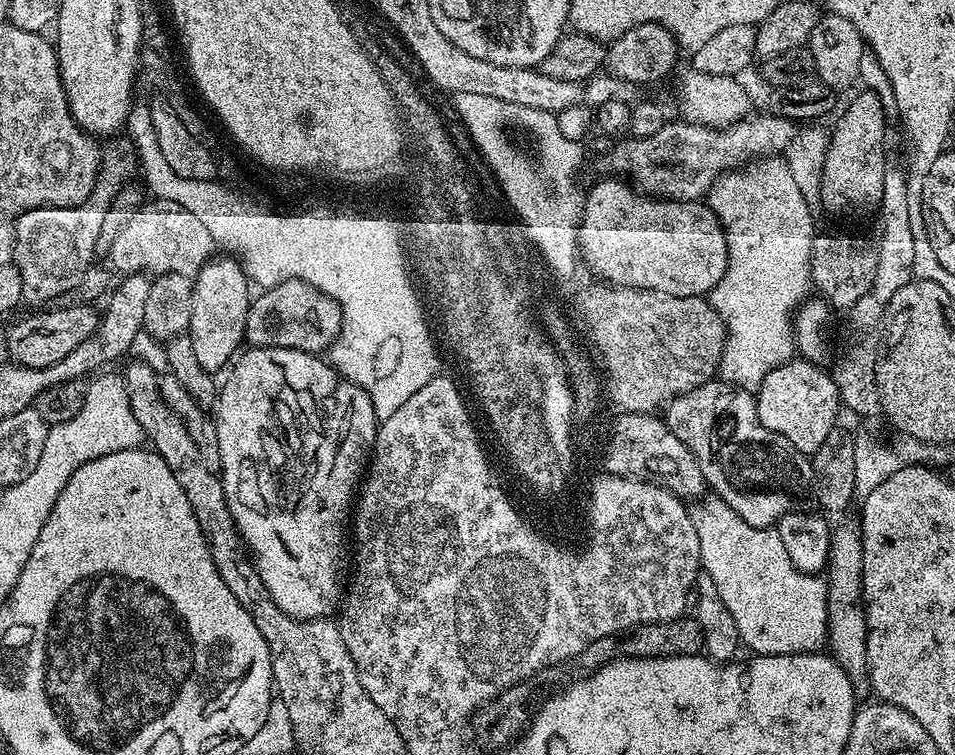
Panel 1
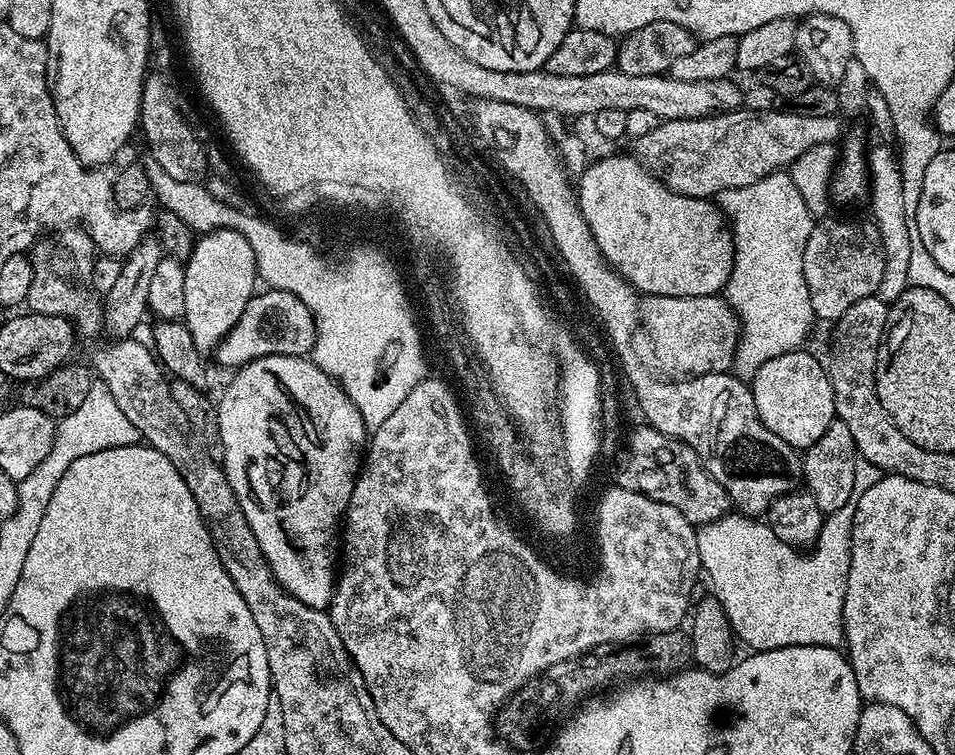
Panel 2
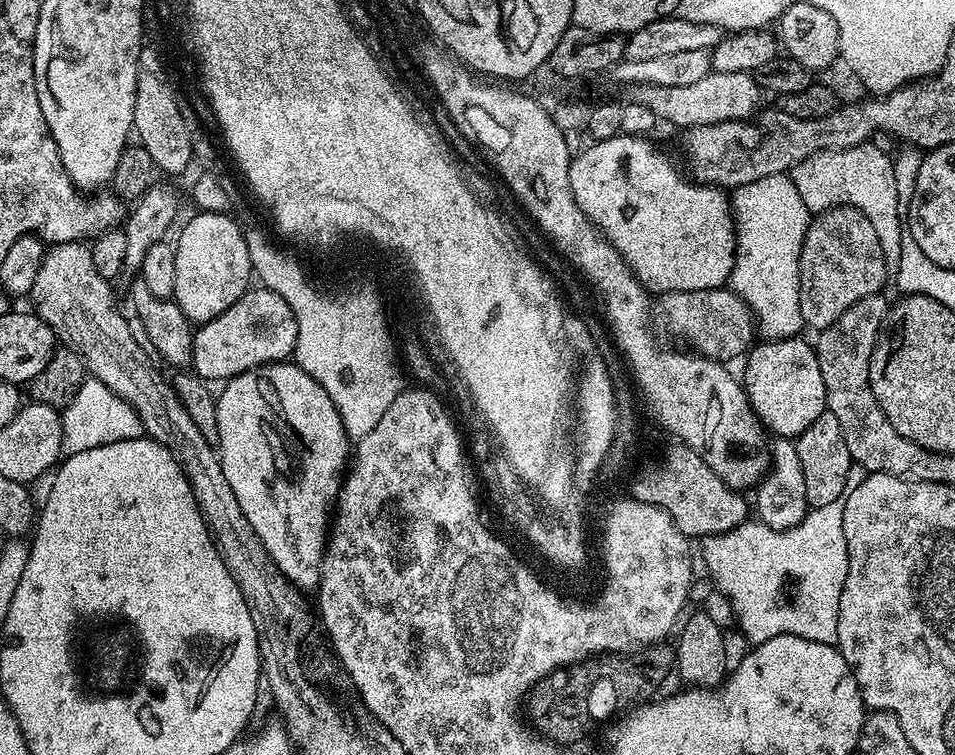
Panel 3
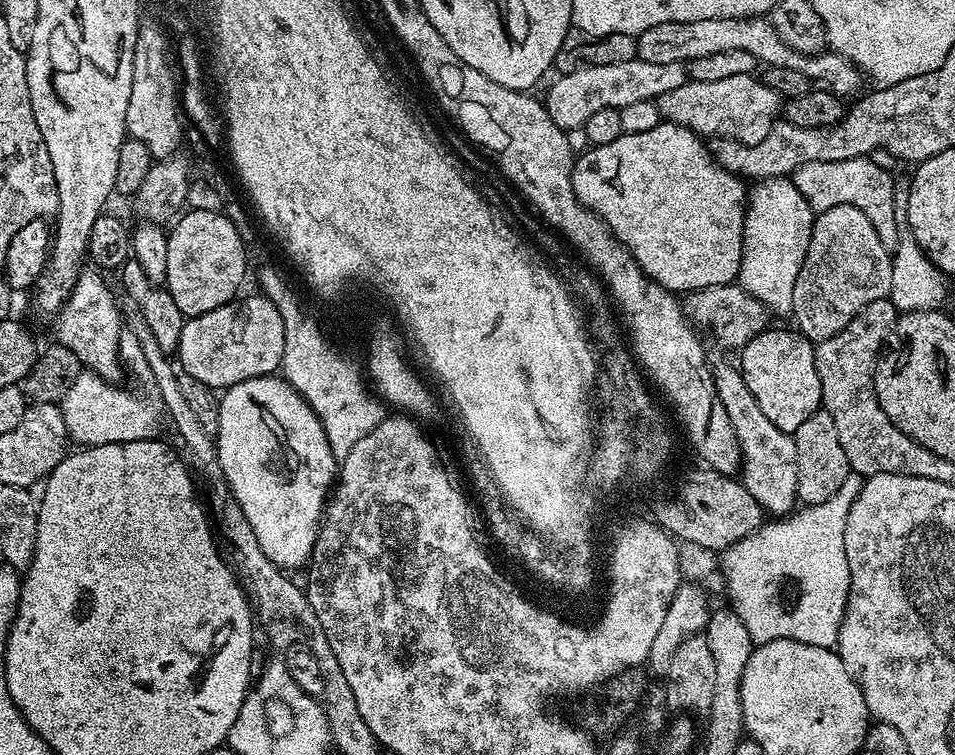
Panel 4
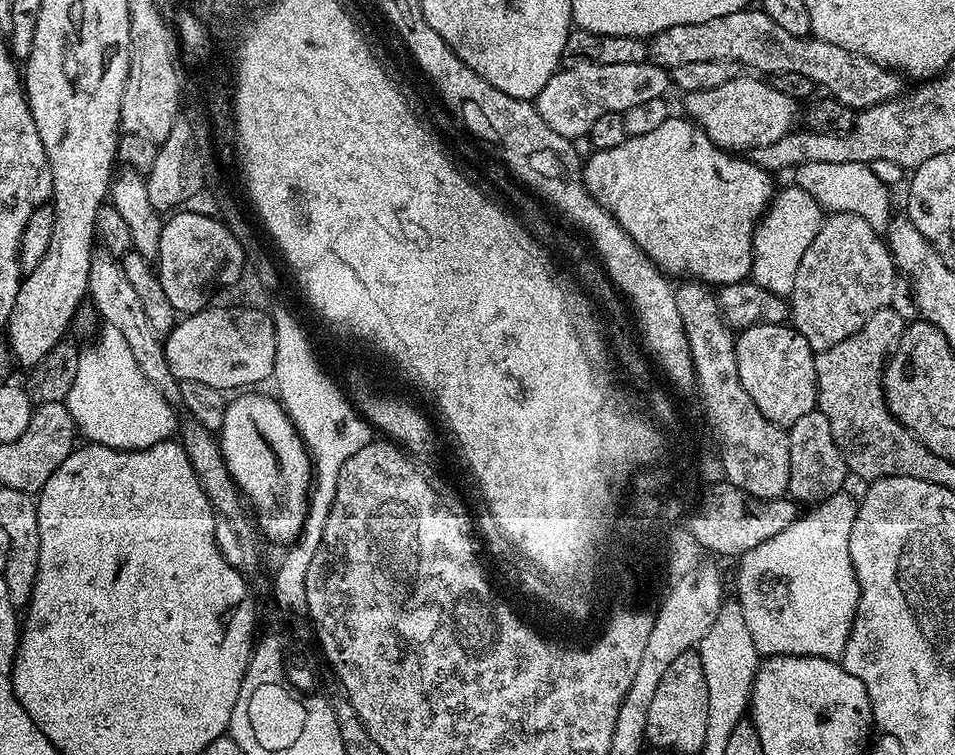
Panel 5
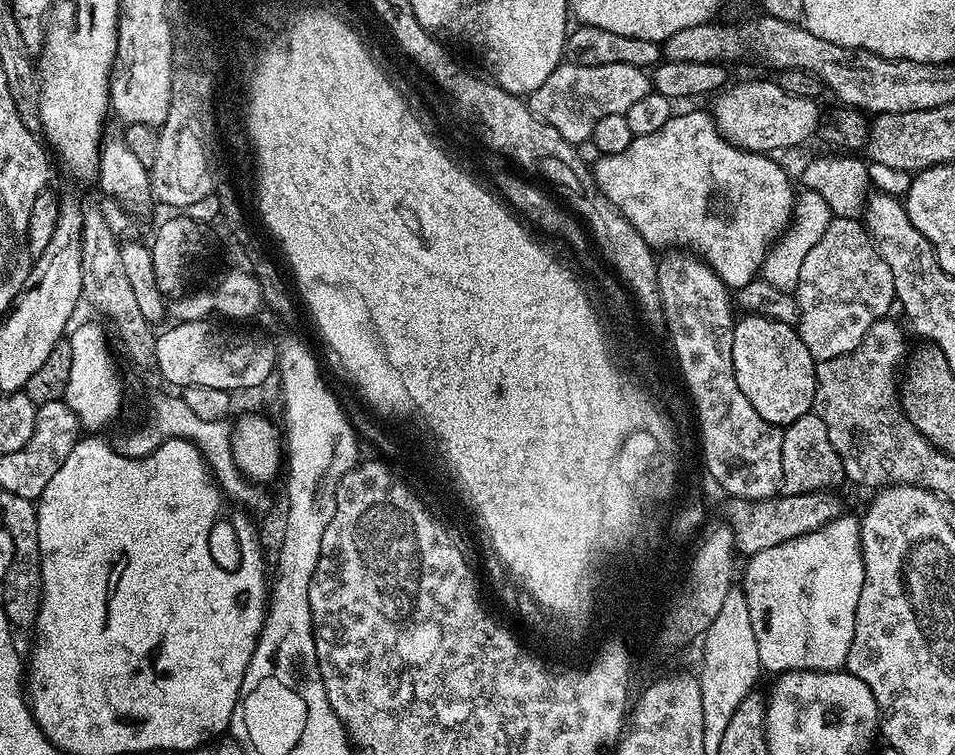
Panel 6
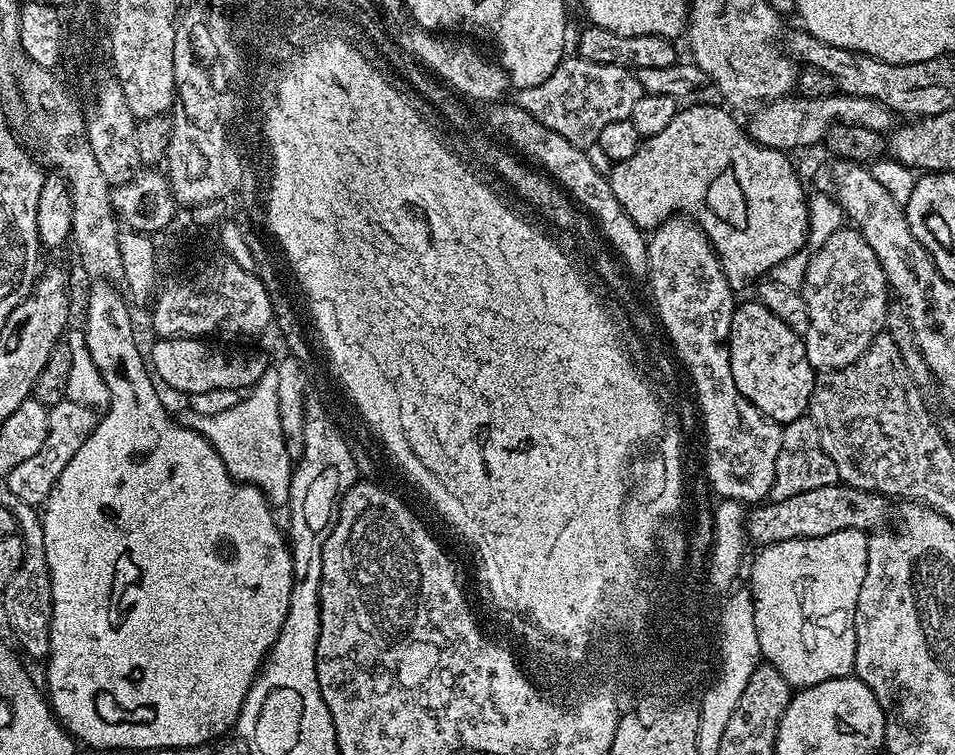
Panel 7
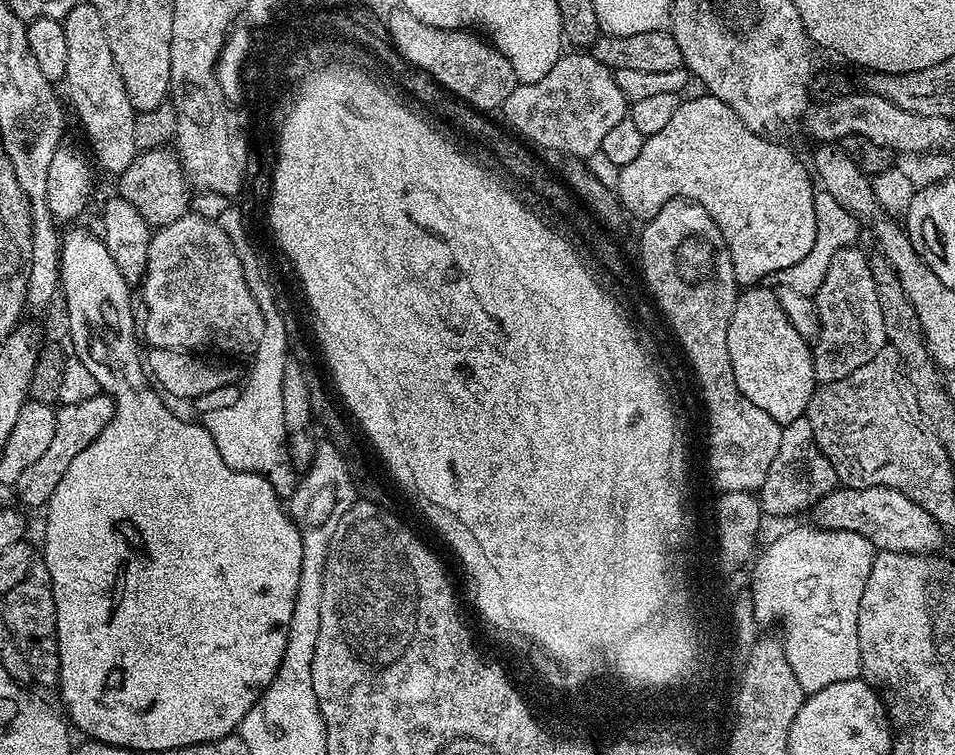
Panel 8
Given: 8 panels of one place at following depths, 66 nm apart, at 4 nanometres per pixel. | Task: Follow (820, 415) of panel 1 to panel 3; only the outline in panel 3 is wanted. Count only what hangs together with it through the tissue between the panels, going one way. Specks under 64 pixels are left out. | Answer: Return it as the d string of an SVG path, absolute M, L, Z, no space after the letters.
M764 340L747 353L747 360L742 375L744 390L757 420L769 433L777 432L775 435L780 438L801 436L806 426L827 409L826 382L822 382L816 350L809 341Z

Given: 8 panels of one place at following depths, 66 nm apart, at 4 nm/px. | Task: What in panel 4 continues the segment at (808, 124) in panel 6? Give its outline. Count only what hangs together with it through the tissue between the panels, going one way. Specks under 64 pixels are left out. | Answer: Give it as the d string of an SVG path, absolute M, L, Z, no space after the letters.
M734 74L734 78L721 78L718 82L688 79L675 90L666 90L655 101L667 123L689 128L701 138L723 138L743 144L762 142L782 112L782 98L752 74Z

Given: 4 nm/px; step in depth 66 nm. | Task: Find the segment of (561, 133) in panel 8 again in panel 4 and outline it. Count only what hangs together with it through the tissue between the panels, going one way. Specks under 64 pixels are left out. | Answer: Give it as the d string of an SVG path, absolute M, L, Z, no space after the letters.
M634 59L630 62L618 62L617 64L589 64L578 67L573 72L560 74L560 77L548 88L546 107L550 118L559 128L583 127L586 118L590 118L590 114L594 114L594 110L622 109L631 106L634 102L655 100L656 97L666 94L666 90L675 90L676 87L682 86L688 79L687 67L678 62L646 62Z

